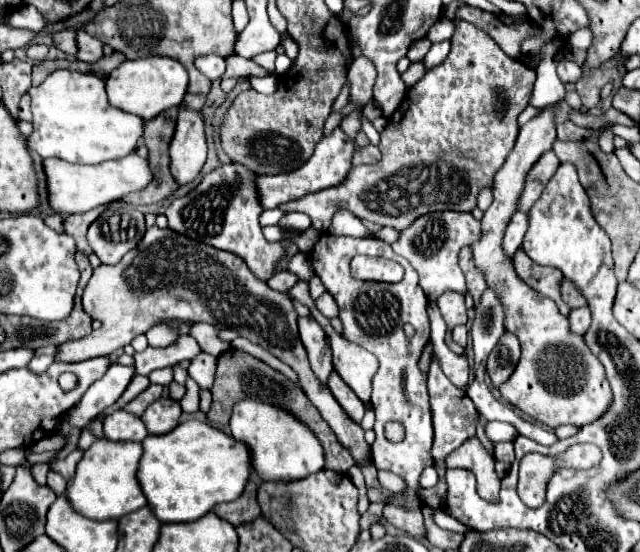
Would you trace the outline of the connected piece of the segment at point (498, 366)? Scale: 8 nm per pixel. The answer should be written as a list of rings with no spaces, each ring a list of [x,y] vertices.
[[[506,332],[502,336],[502,340],[490,352],[488,362],[486,362],[486,372],[488,372],[490,380],[492,380],[492,384],[500,386],[502,382],[506,382],[510,378],[510,374],[514,372],[518,360],[520,360],[518,338],[514,334]]]

